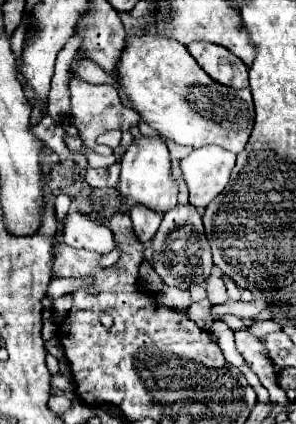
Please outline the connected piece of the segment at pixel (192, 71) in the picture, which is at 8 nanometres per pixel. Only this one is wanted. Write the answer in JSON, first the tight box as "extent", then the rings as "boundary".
{"extent":[117,31,253,153],"boundary":[[[143,31],[143,35],[135,35],[127,39],[127,47],[121,53],[117,65],[117,87],[129,95],[135,105],[135,111],[165,139],[171,139],[179,145],[203,147],[209,143],[221,145],[231,153],[241,153],[247,145],[247,139],[253,129],[253,99],[249,89],[233,89],[213,81],[189,55],[187,47],[177,43],[175,39],[153,37]]]}

